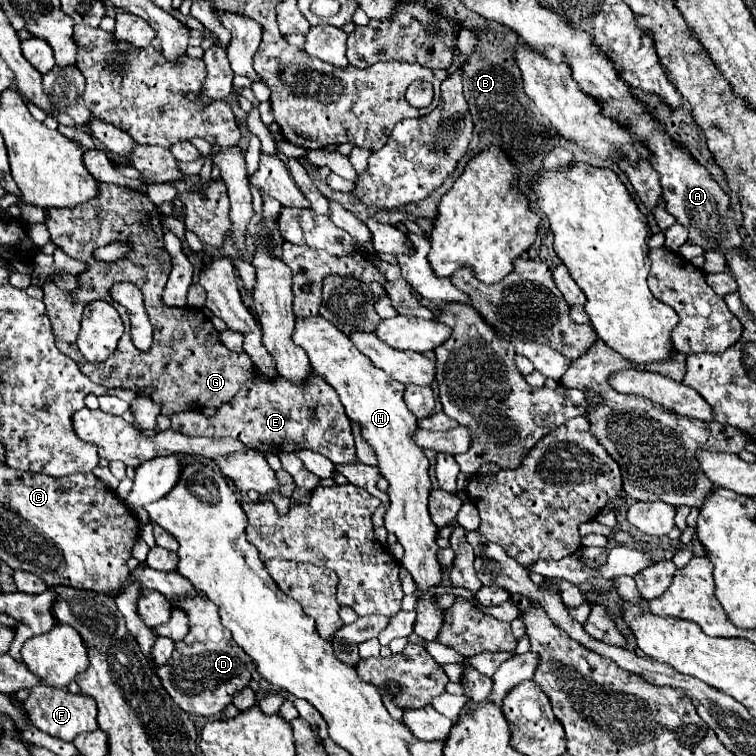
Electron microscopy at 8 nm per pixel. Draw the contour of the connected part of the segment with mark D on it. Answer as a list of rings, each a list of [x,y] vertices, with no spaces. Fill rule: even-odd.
[[[204,592],[196,596],[184,596],[182,600],[170,600],[172,608],[180,608],[188,614],[190,630],[184,640],[176,642],[176,648],[170,660],[156,670],[162,680],[162,686],[172,696],[172,700],[188,714],[194,716],[216,716],[220,714],[244,686],[248,686],[254,662],[246,652],[234,644],[230,632],[222,628],[218,608],[206,600]]]

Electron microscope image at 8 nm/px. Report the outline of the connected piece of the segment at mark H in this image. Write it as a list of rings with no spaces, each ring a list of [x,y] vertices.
[[[322,316],[296,318],[296,330],[292,336],[294,344],[302,346],[310,358],[314,372],[326,378],[326,382],[338,392],[340,402],[346,408],[346,416],[360,426],[362,438],[372,446],[378,458],[380,474],[388,480],[390,506],[384,514],[384,528],[392,532],[404,546],[404,556],[400,564],[412,574],[418,590],[430,590],[438,586],[442,566],[436,558],[438,528],[428,514],[430,478],[428,478],[428,458],[412,436],[418,430],[416,416],[408,410],[404,402],[404,384],[398,384],[376,368],[368,356],[364,356],[348,336],[344,336],[334,324]]]

